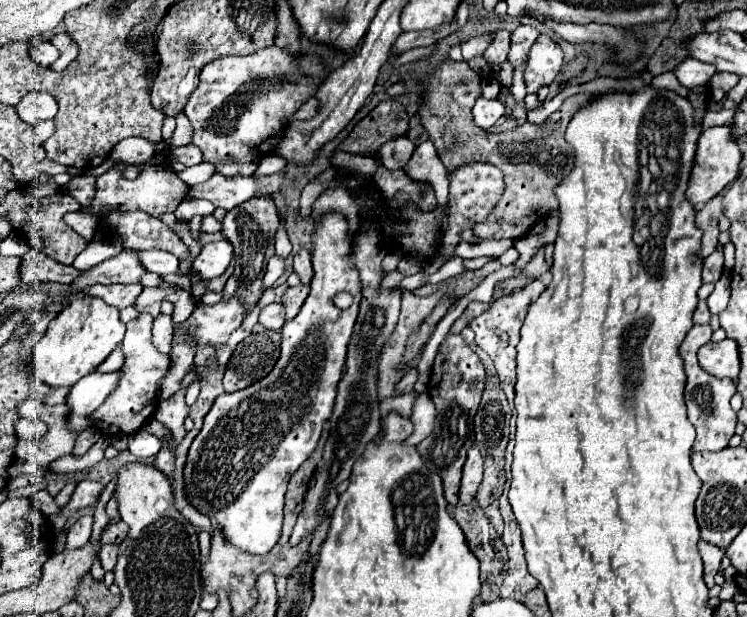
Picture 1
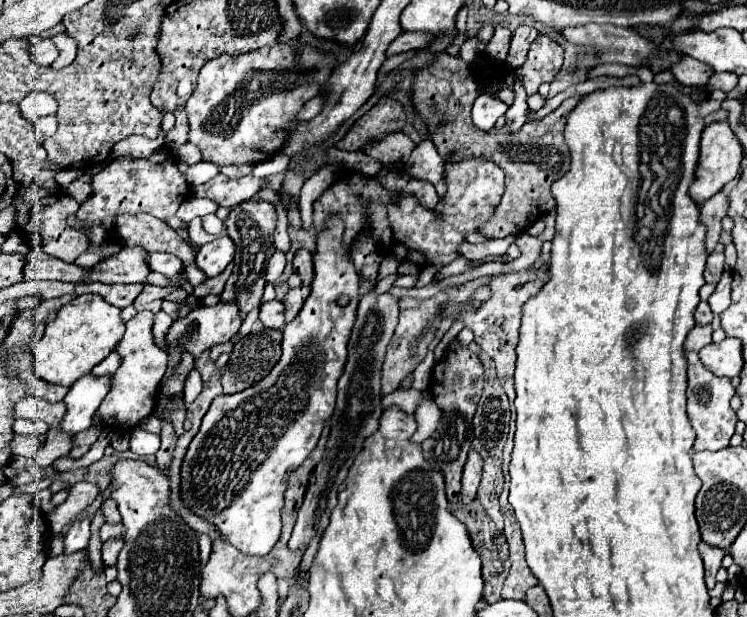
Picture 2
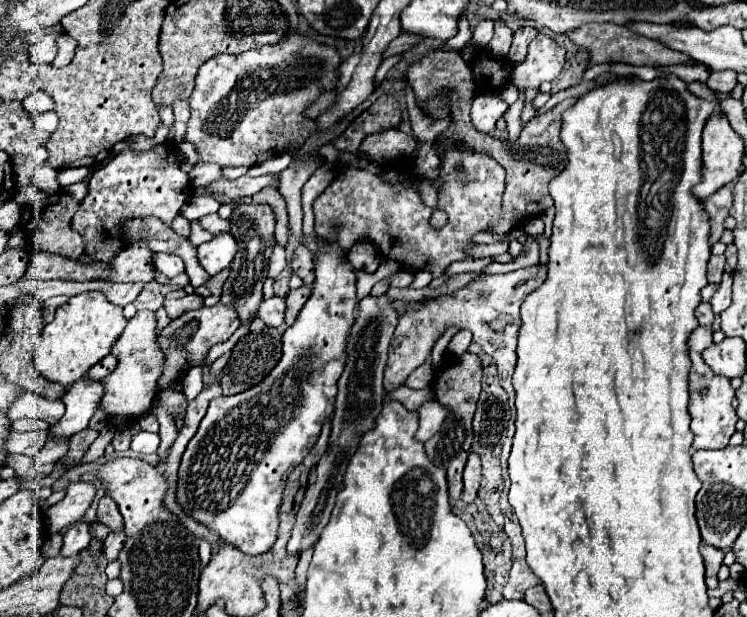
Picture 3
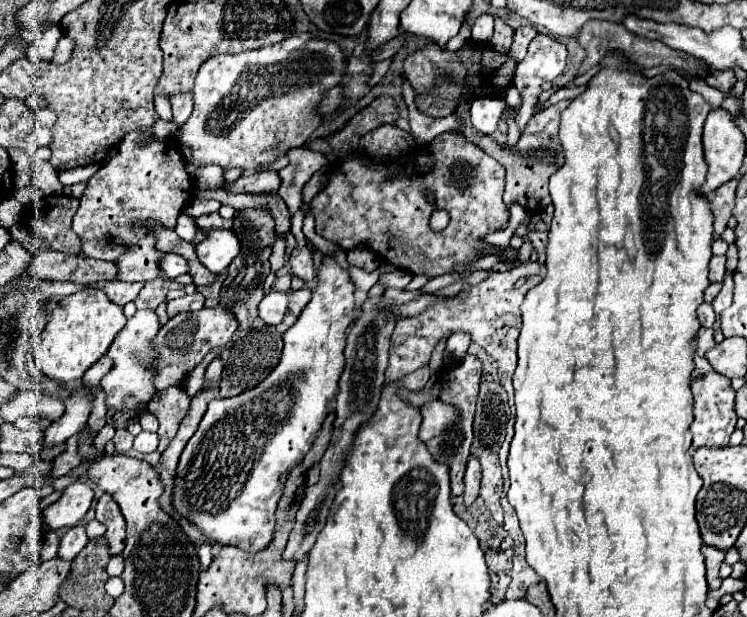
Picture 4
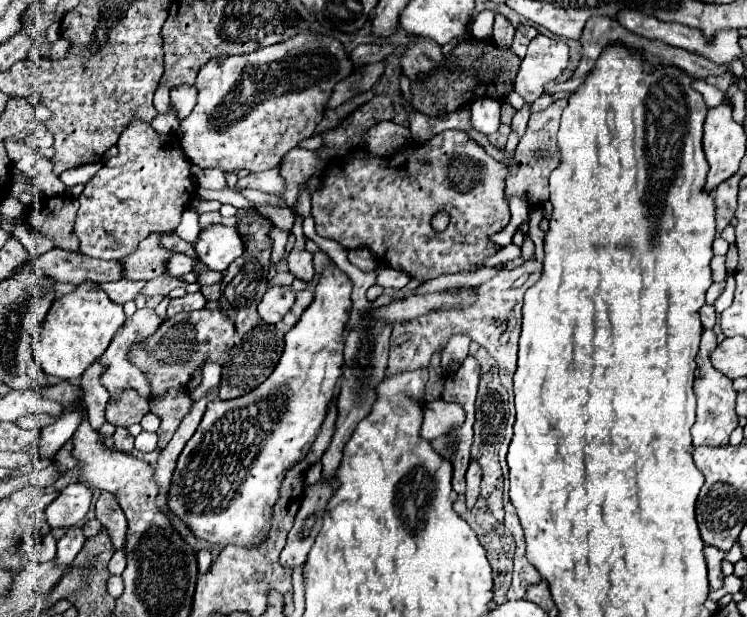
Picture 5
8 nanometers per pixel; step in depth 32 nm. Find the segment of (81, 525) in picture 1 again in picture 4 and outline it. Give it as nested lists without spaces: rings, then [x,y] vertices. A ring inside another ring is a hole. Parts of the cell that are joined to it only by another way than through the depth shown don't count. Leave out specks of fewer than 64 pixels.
[[[74,526],[70,528],[62,540],[60,540],[60,548],[58,548],[58,558],[66,558],[68,562],[76,558],[76,554],[86,546],[88,542],[88,536],[86,536],[86,530],[84,526]]]

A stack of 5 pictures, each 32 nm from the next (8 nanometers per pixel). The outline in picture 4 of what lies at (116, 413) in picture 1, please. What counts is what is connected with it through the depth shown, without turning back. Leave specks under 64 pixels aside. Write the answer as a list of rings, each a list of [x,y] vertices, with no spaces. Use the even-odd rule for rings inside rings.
[[[138,310],[132,318],[128,318],[126,326],[118,332],[118,338],[114,338],[110,350],[106,352],[106,358],[112,360],[110,372],[102,378],[102,388],[106,392],[106,404],[108,408],[138,408],[140,402],[150,402],[154,396],[152,386],[152,370],[146,368],[146,364],[136,364],[138,356],[144,356],[150,350],[150,340],[158,332],[160,322],[154,310]]]

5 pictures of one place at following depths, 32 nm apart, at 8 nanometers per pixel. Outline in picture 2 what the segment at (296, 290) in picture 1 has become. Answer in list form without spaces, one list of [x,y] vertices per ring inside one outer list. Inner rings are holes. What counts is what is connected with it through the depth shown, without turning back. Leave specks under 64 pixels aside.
[[[298,286],[298,288],[292,288],[292,290],[288,290],[288,294],[284,296],[284,306],[286,306],[286,322],[290,324],[294,318],[296,318],[296,314],[300,312],[300,308],[304,306],[304,302],[306,302],[306,298],[310,296],[310,286]]]

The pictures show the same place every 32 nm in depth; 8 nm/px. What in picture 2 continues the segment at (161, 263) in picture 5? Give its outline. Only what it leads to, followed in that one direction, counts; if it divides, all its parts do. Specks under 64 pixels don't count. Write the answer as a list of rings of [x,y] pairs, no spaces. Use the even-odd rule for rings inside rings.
[[[124,246],[116,256],[100,262],[94,274],[84,282],[106,282],[106,284],[132,284],[146,282],[150,266],[146,266],[146,250],[142,246]]]

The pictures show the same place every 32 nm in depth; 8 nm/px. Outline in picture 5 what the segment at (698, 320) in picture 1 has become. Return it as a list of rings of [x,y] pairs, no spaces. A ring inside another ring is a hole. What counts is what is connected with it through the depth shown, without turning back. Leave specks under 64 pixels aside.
[[[706,304],[706,306],[702,308],[700,316],[702,316],[702,326],[708,328],[708,330],[712,330],[712,328],[714,328],[714,322],[716,322],[716,310],[714,310],[714,306],[708,306],[708,304]]]

